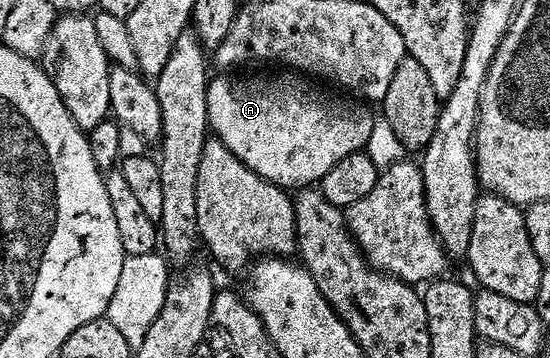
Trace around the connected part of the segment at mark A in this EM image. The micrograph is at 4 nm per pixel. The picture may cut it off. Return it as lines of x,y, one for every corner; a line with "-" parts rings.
216,77
209,88
209,120
214,137
223,142
241,164
257,172
257,176
275,186
282,186
288,192
322,183
324,176
333,172
345,156
366,151
377,121
376,115
367,110
330,114
321,103
311,102
302,77
291,77
295,78
247,78
244,82
226,82

